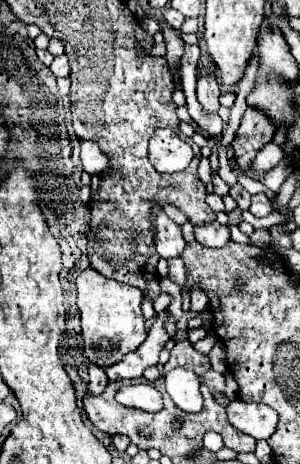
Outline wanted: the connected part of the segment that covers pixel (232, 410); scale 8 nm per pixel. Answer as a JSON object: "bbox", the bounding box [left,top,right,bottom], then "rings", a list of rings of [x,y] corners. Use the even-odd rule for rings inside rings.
{"bbox":[227,400,279,440],"rings":[[[231,400],[227,406],[227,420],[235,428],[257,440],[269,440],[277,428],[279,414],[267,404]]]}

